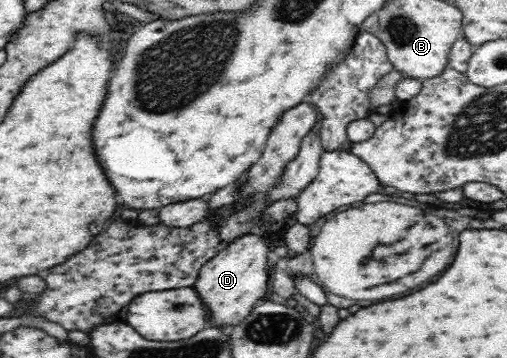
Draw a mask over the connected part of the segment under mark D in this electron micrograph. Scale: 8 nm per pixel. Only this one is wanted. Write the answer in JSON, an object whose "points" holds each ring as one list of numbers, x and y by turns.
{"points":[[246,233,238,239,229,242,199,271,195,288,211,313,211,323,228,325,232,327,242,321,256,305,258,299,266,295,269,285,270,265,268,265,268,252,272,249,270,235,256,235]]}

